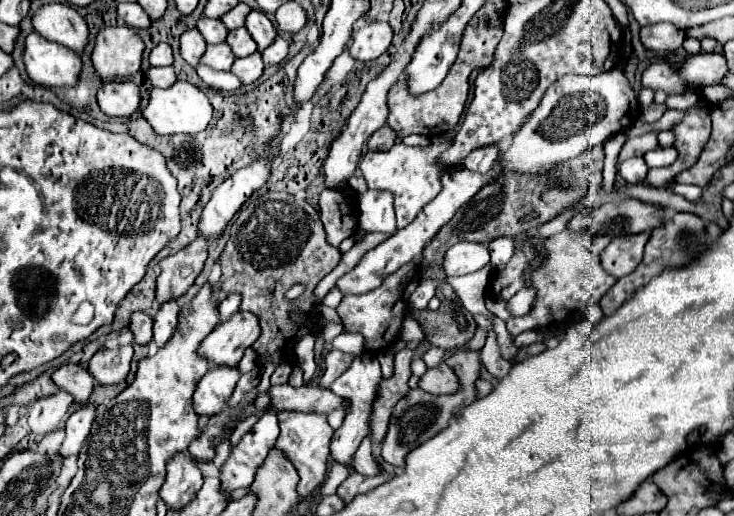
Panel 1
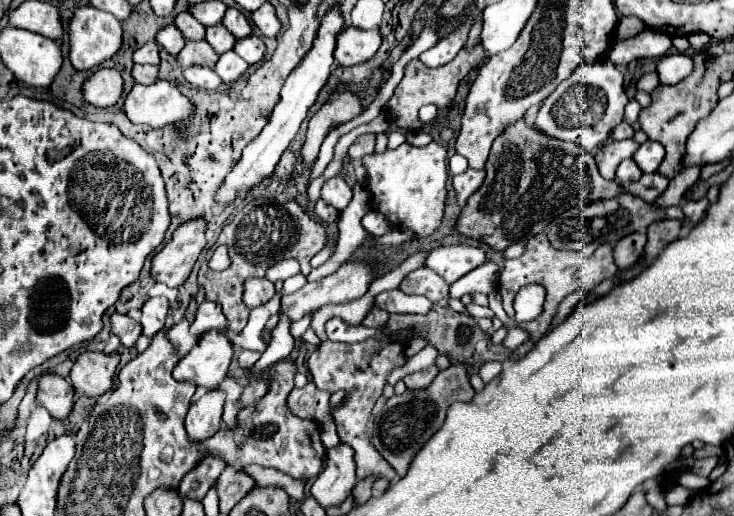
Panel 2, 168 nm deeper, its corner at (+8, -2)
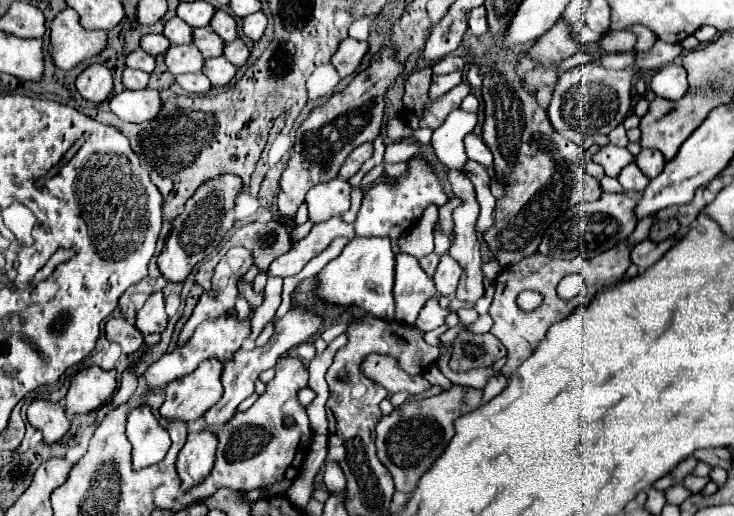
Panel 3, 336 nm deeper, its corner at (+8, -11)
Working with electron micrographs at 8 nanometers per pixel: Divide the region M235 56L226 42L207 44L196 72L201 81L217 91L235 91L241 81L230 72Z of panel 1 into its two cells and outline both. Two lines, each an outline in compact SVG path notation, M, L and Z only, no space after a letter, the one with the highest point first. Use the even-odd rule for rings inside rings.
M226 42L207 44L200 60L200 64L216 71L230 71L234 62L235 56Z
M197 65L196 72L201 81L217 91L235 91L241 87L241 81L230 71L216 71L205 65Z

